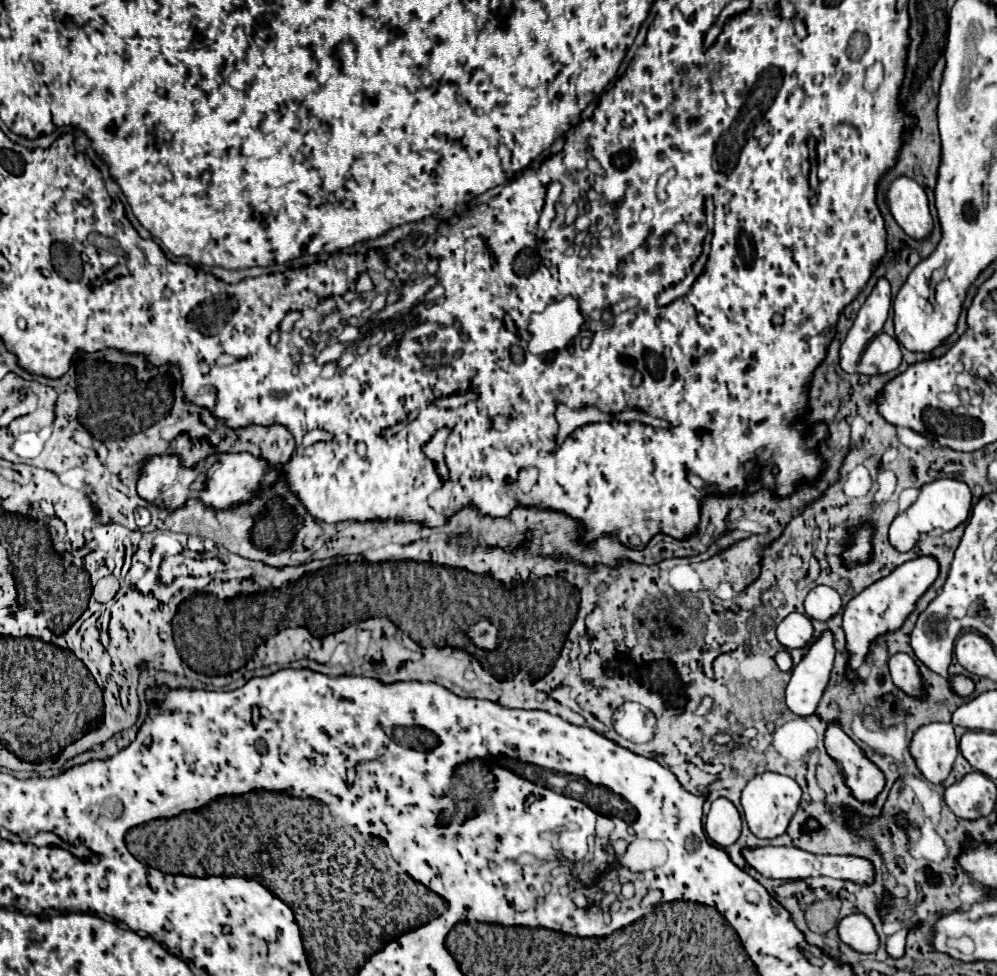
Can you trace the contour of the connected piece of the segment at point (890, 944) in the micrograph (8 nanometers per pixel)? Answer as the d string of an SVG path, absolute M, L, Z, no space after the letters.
M898 930L896 934L892 934L888 940L886 940L886 952L890 958L902 958L904 956L904 942L906 942L906 930Z

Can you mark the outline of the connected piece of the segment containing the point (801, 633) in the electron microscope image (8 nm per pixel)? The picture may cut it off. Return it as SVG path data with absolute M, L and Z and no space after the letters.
M788 614L776 628L776 636L784 648L802 648L812 638L812 626L808 626L808 616Z

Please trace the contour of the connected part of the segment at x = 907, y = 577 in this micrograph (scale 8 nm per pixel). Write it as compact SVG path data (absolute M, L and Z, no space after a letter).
M920 556L918 560L908 560L902 566L898 566L892 574L888 574L886 578L874 582L872 586L868 586L864 592L860 592L858 596L854 596L844 612L842 612L842 628L846 632L846 648L850 652L850 678L856 678L856 670L860 664L864 664L864 658L868 654L868 646L880 638L886 632L898 630L906 616L914 610L918 598L930 588L930 584L936 580L938 576L938 562L930 556Z

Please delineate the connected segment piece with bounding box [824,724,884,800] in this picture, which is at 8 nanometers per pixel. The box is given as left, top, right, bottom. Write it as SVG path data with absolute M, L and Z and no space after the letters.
M828 726L824 744L826 752L840 764L852 794L858 800L874 800L884 788L884 774L864 758L860 748L840 730L840 726Z

